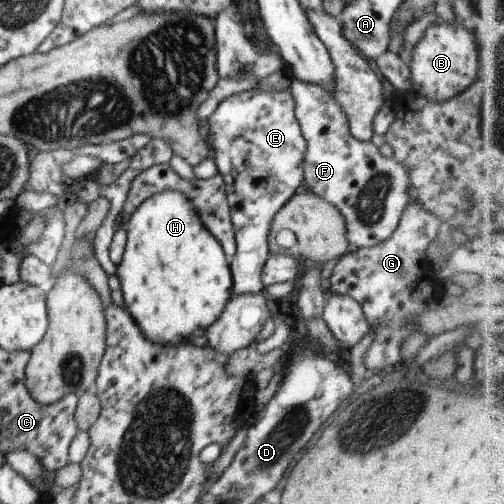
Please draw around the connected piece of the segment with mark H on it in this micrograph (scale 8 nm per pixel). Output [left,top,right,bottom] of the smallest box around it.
[116,190,233,346]

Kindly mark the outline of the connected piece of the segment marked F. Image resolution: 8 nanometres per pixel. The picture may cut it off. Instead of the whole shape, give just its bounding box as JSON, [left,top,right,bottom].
[289,76,413,249]

